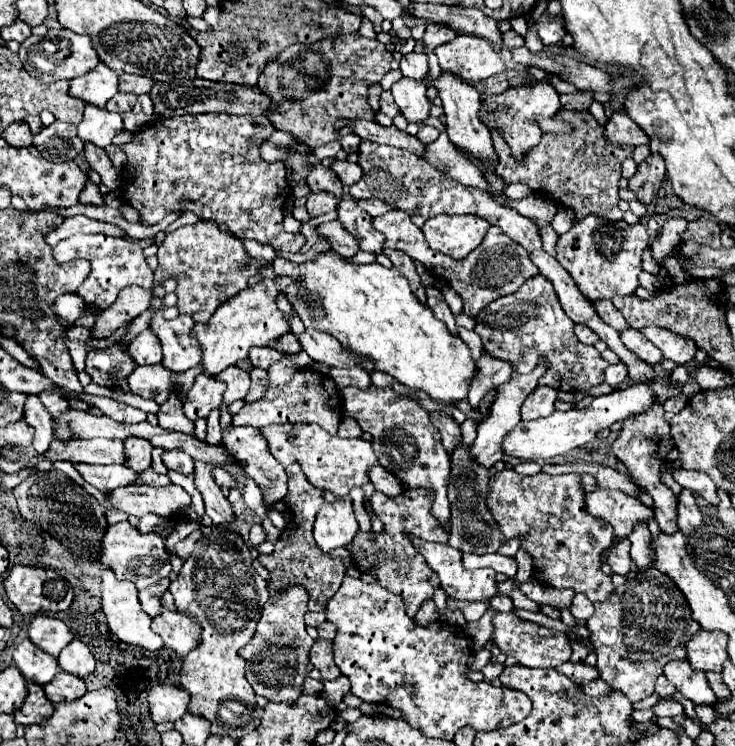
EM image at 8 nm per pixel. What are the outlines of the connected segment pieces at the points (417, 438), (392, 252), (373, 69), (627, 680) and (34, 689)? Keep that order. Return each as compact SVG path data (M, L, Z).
M344 387L340 389L340 397L344 415L356 419L360 427L372 435L372 447L376 451L378 463L404 485L404 491L412 491L416 487L426 487L434 491L432 515L438 519L444 531L450 531L450 503L446 497L450 455L444 453L444 447L440 445L440 435L430 421L430 413L422 409L418 401L398 395L390 387Z
M384 249L384 255L392 261L392 267L394 267L394 269L398 269L398 271L408 279L412 293L414 293L422 303L426 303L424 287L422 287L422 283L420 283L418 273L416 273L414 259L410 259L404 251L396 251L396 249Z
M360 33L326 37L312 45L302 45L302 43L290 45L270 65L264 67L256 83L258 89L272 101L268 121L272 123L274 129L292 133L300 145L308 145L310 149L336 141L338 131L344 125L350 125L352 121L358 119L366 119L366 121L374 119L374 111L368 105L368 87L380 83L380 79L390 71L392 59L394 57L392 53L386 51L384 43L380 43L378 39L366 39Z
M646 569L636 579L628 579L626 585L616 587L616 593L604 603L594 603L596 613L586 621L592 631L592 645L598 655L602 679L622 691L632 703L654 693L654 681L662 675L662 669L672 659L686 659L684 645L688 637L700 629L692 621L688 601L672 581L668 581L658 569Z
M28 683L28 695L24 705L14 713L16 725L32 725L48 719L54 713L54 703L46 697L44 689L36 683Z

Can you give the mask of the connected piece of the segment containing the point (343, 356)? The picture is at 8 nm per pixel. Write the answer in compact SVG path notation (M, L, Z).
M306 329L304 333L298 335L298 341L300 341L302 349L318 363L324 363L330 367L344 367L344 369L350 369L352 365L362 363L368 373L374 371L370 361L364 361L362 357L352 357L352 353L344 351L342 345L328 333L322 333L316 329Z

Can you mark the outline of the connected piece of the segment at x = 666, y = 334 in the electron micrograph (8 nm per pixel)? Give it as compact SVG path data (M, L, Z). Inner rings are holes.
M644 327L644 329L640 329L640 333L664 353L664 359L672 359L672 361L684 365L684 363L692 361L696 355L696 343L694 341L684 339L682 335L676 335L668 329Z

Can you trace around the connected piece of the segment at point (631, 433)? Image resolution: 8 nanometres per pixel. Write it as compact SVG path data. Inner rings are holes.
M654 401L644 413L626 417L622 421L622 431L620 431L618 439L612 443L612 453L626 465L632 483L638 485L640 491L646 491L648 495L652 495L656 521L664 533L674 533L678 529L676 495L660 479L660 467L672 449L674 449L674 441L670 437L670 425L664 419L664 407L658 401Z

